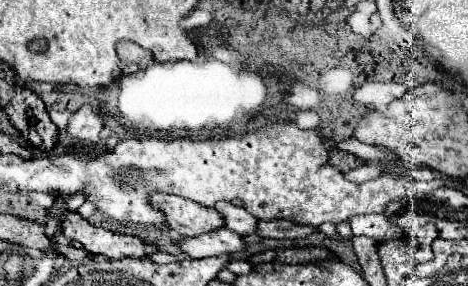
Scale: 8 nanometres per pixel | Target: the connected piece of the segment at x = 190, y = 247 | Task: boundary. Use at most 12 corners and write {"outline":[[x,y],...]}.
{"outline":[[229,228],[185,238],[191,258],[247,252],[245,238]]}

